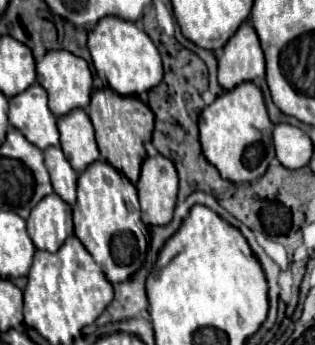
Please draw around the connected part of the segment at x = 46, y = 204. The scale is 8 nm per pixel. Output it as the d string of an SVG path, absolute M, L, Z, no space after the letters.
M56 193L44 197L28 217L28 233L36 249L56 253L73 234L72 209Z

